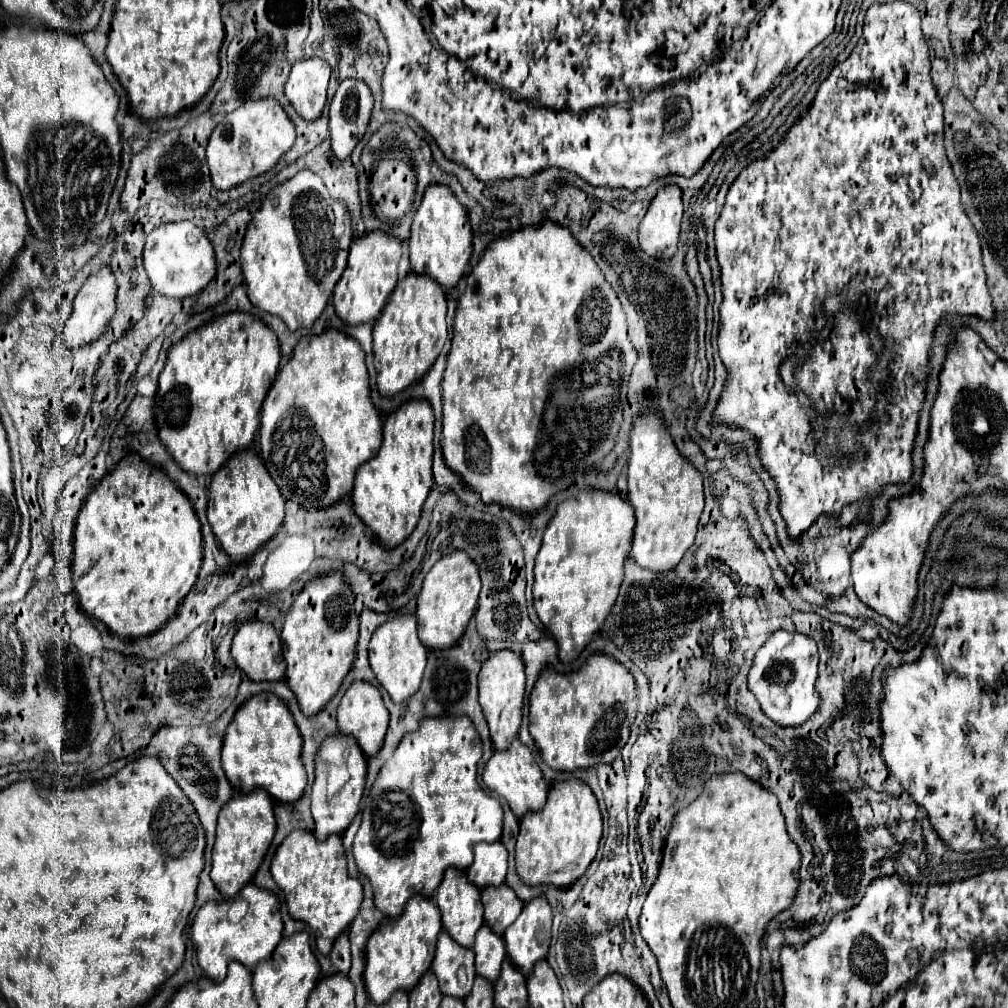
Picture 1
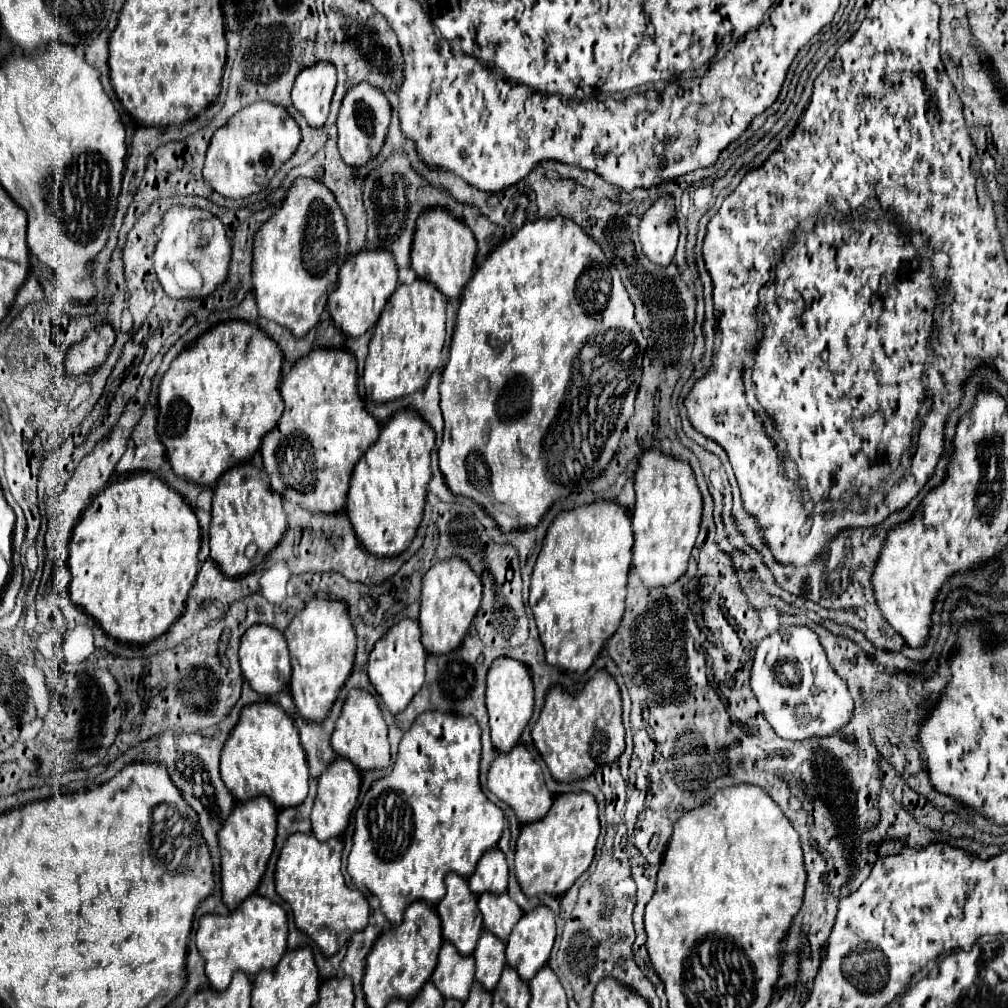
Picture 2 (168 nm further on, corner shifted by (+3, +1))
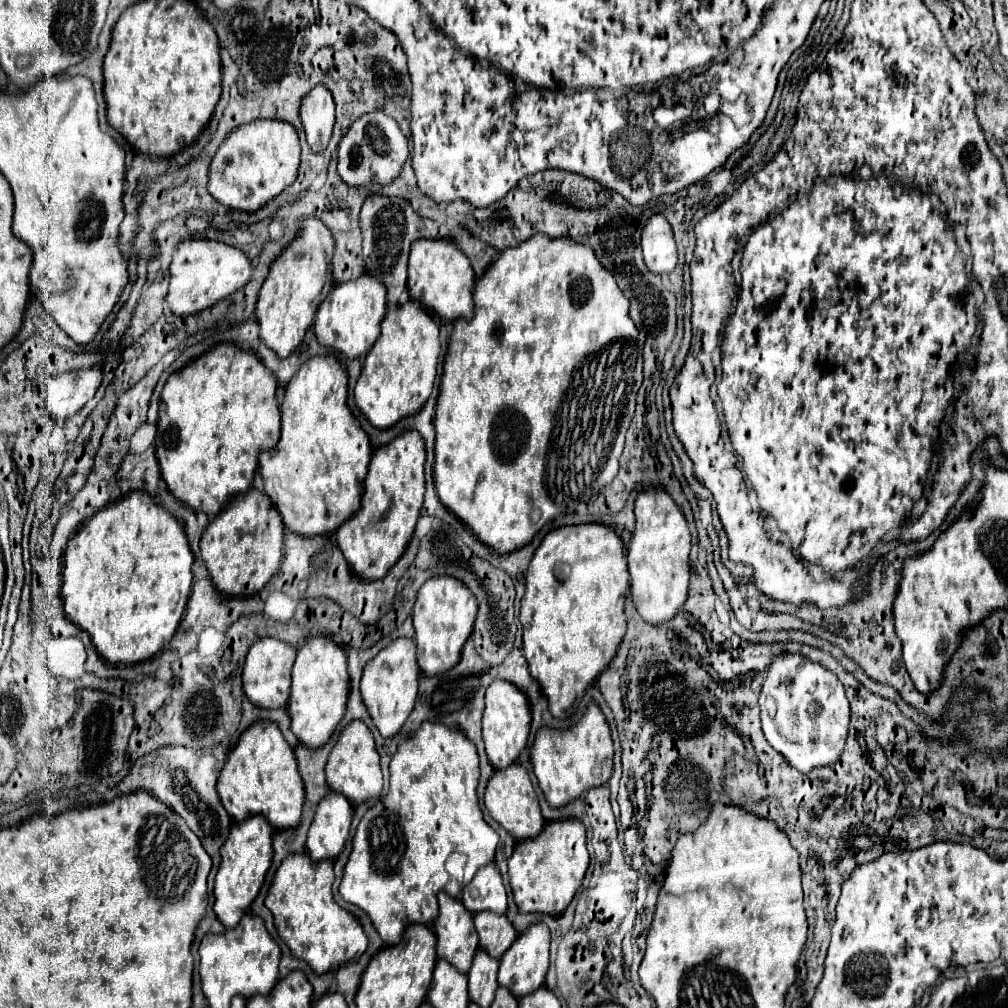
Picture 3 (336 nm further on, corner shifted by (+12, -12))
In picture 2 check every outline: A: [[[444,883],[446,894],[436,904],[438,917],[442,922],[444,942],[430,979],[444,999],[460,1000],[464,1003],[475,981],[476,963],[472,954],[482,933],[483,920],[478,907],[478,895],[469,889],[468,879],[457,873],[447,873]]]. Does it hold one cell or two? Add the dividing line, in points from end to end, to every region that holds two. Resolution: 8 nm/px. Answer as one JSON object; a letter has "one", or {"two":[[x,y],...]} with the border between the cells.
{"A":{"two":[[444,940],[450,941],[461,953],[471,955]]}}

